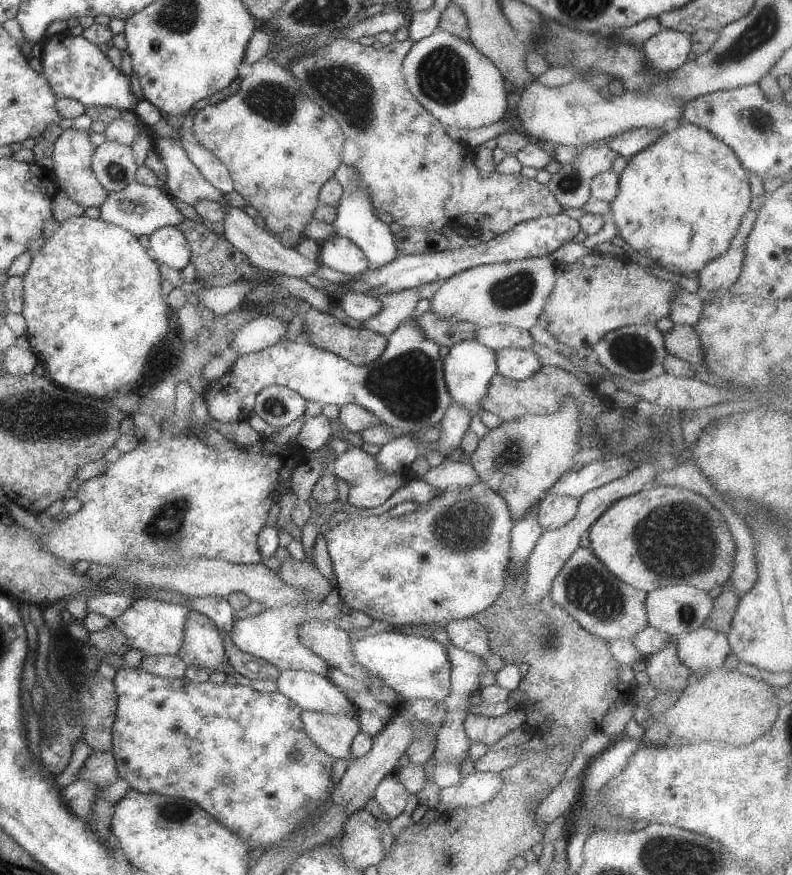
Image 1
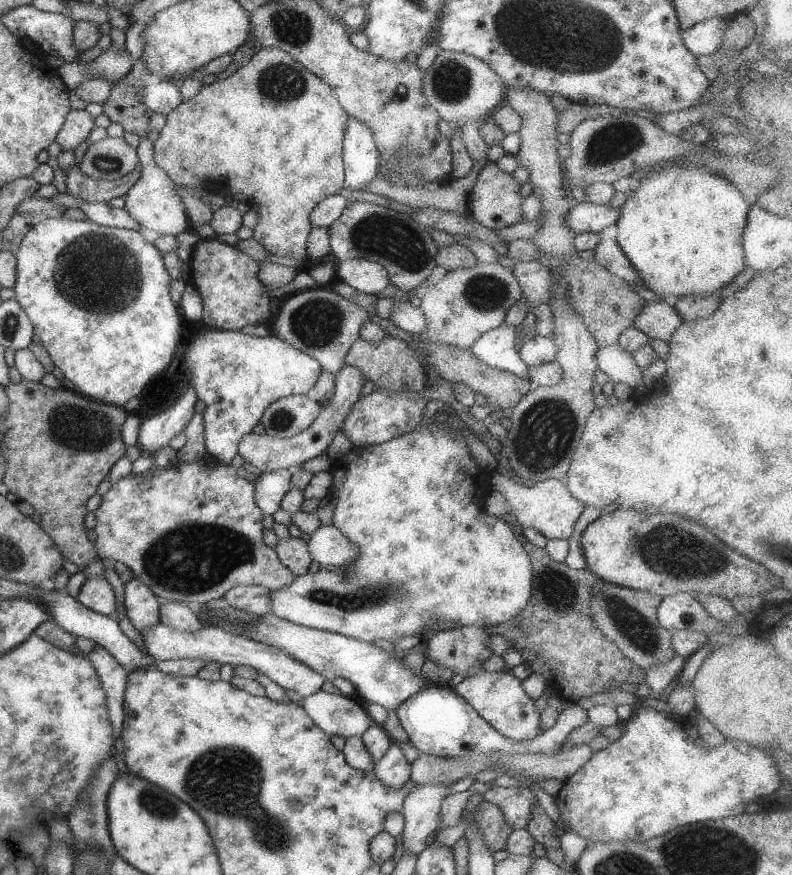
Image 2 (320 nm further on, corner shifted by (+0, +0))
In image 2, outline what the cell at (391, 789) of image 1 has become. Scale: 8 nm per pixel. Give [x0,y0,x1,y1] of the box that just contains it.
[372,742,410,789]

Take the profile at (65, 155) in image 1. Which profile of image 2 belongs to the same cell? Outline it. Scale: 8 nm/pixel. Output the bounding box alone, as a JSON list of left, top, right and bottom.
[54,109,94,151]

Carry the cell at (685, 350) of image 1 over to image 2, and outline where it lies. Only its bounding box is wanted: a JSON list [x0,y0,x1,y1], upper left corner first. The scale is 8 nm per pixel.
[631,298,682,344]

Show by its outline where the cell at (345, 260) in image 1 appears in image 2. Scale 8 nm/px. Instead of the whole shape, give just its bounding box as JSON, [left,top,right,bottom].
[335,259,389,295]

